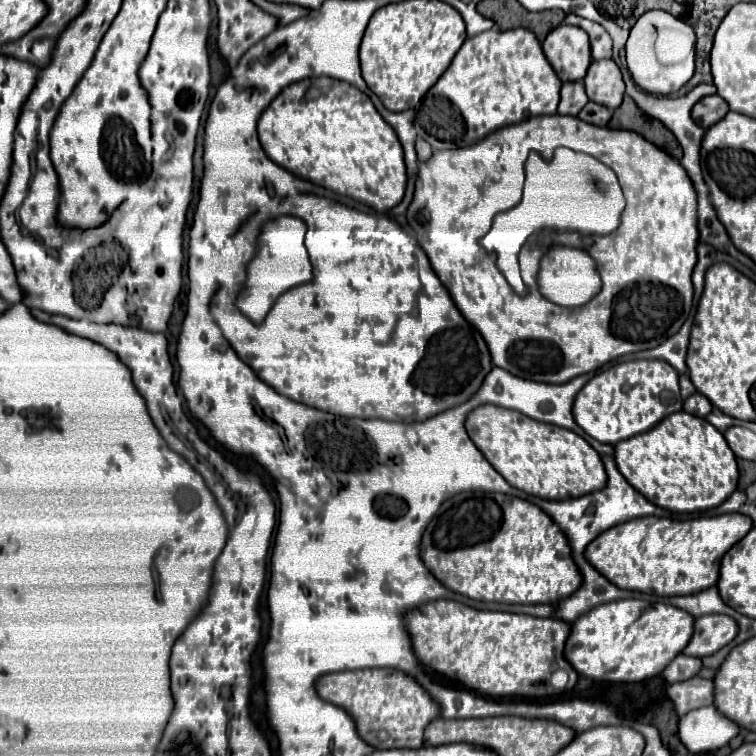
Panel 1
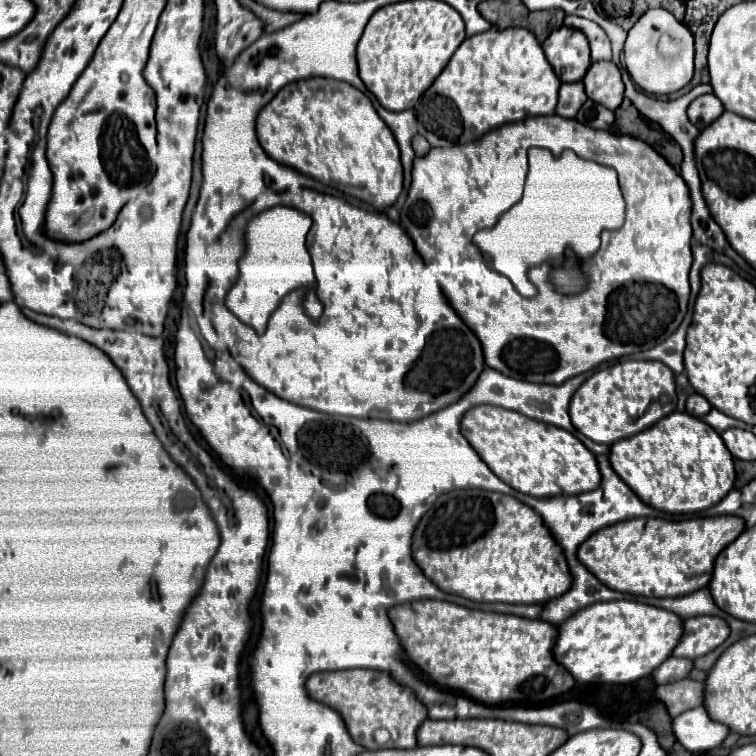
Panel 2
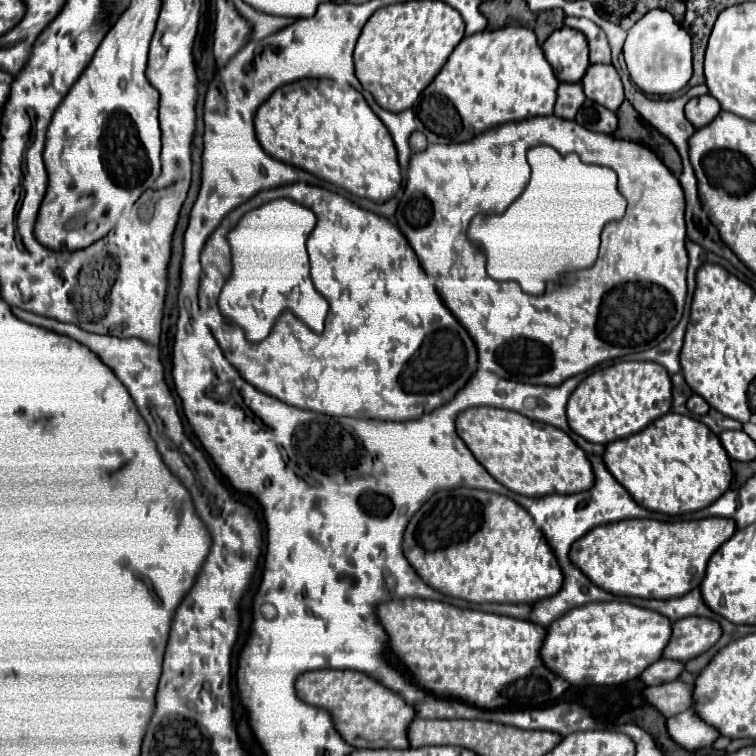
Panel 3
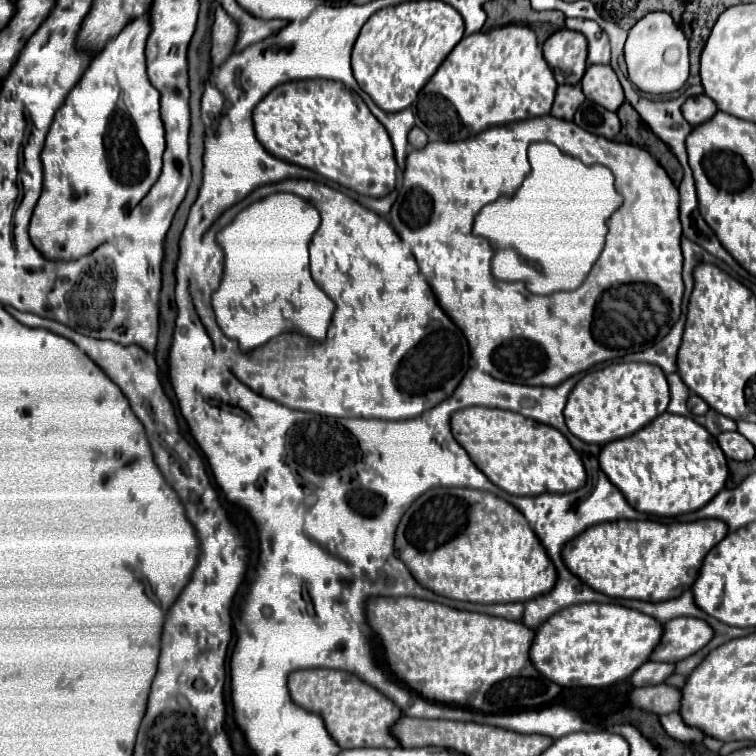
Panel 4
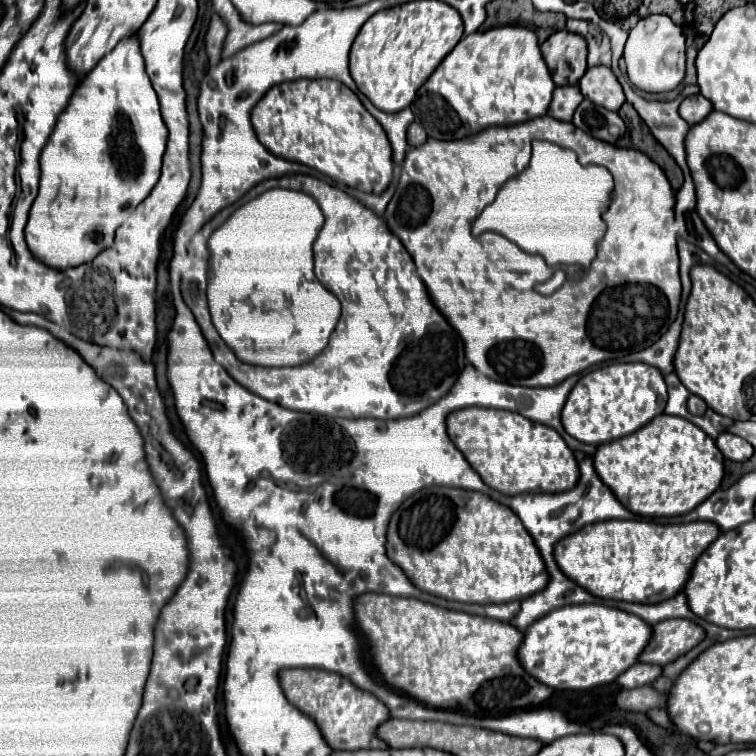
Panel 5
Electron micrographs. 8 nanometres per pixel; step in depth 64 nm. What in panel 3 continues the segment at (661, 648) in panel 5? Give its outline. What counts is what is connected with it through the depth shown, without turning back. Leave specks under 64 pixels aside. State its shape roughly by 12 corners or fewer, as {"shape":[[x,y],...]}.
{"shape":[[680,618],[662,658],[686,662],[714,646],[710,618]]}

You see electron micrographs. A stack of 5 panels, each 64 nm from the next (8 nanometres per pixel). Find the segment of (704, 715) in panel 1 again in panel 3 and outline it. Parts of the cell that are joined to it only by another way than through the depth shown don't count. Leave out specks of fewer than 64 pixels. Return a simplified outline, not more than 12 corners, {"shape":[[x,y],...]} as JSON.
{"shape":[[692,710],[668,718],[670,736],[688,750],[710,746],[718,732]]}

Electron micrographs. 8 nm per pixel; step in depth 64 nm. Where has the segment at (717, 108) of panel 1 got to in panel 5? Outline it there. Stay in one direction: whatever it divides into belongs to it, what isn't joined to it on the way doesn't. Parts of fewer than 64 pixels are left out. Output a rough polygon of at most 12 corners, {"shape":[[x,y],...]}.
{"shape":[[702,94],[684,98],[678,112],[692,126],[712,112]]}

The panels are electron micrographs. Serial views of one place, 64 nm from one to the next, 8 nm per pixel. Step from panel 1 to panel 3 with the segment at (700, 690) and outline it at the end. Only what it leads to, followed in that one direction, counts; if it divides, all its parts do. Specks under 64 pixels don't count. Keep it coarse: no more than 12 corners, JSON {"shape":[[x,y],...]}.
{"shape":[[666,682],[642,696],[664,716],[692,706],[692,686]]}

